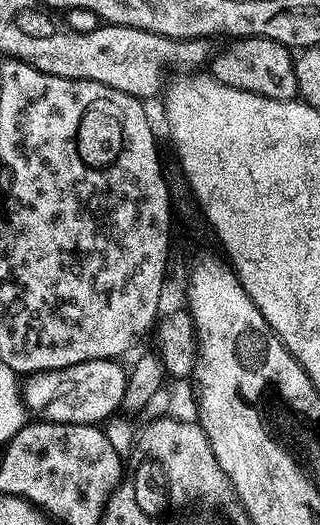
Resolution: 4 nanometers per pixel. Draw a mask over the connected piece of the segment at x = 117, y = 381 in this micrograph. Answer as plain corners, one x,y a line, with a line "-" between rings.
91,360
62,370
33,373
22,384
25,407
44,422
99,425
121,411
128,373
120,364
116,360

